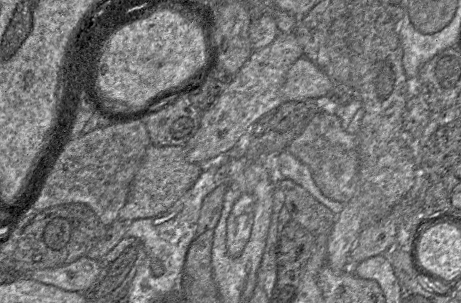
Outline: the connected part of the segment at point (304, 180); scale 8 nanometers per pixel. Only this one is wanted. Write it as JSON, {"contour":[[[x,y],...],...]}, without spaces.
{"contour":[[[287,150],[279,154],[279,170],[283,178],[302,186],[336,215],[343,210],[345,204],[327,198],[315,183],[310,168]]]}

